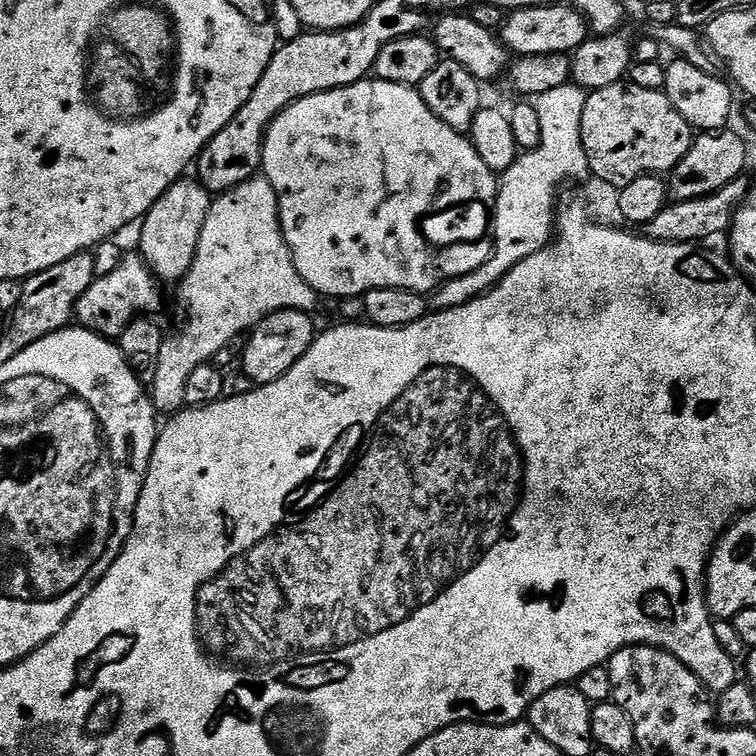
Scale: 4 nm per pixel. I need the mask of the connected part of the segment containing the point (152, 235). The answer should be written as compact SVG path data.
M181 178L171 184L166 194L162 194L158 202L154 202L154 206L138 224L138 229L140 228L139 255L157 281L165 285L166 283L175 285L183 280L184 275L190 270L194 262L200 231L206 222L206 214L213 201L213 197L197 179L188 179Z

